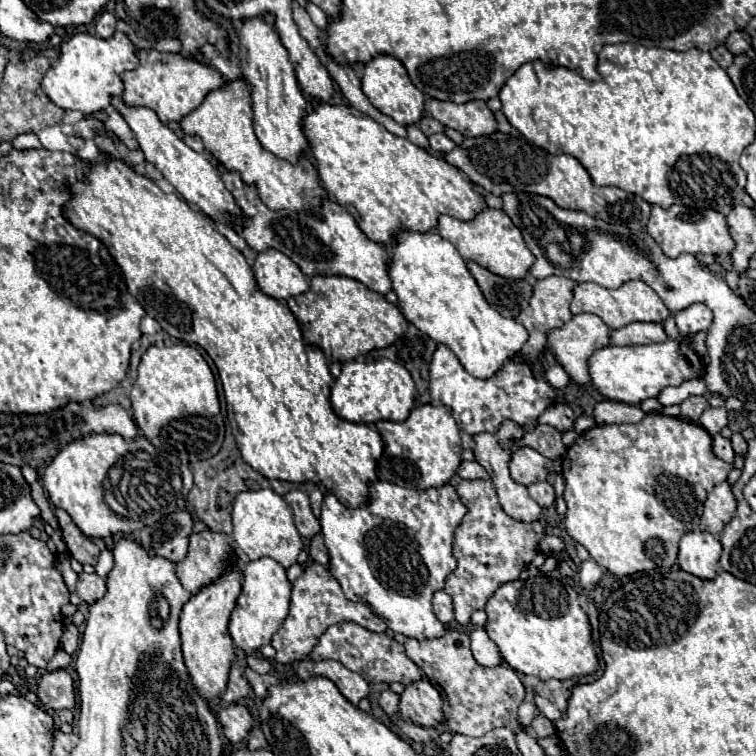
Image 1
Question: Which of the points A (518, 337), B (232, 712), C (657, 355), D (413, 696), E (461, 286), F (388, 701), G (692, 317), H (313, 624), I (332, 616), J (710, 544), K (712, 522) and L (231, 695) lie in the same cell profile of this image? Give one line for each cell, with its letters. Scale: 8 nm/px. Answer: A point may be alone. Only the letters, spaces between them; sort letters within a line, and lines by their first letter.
A E
B
C
D
F
G
H I
J
K
L

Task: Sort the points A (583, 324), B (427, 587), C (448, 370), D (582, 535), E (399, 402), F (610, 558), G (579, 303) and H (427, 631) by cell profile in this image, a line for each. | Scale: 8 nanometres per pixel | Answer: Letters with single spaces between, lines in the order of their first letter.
A
B H
C
D F
E
G

